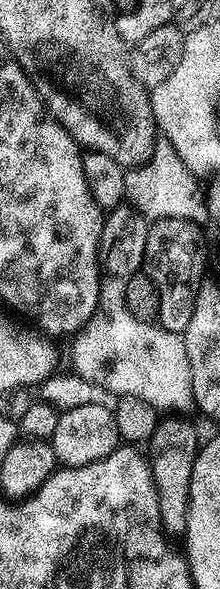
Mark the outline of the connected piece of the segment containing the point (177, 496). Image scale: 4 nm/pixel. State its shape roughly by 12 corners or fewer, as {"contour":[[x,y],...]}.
{"contour":[[158,421],[147,461],[161,528],[184,535],[197,430]]}

